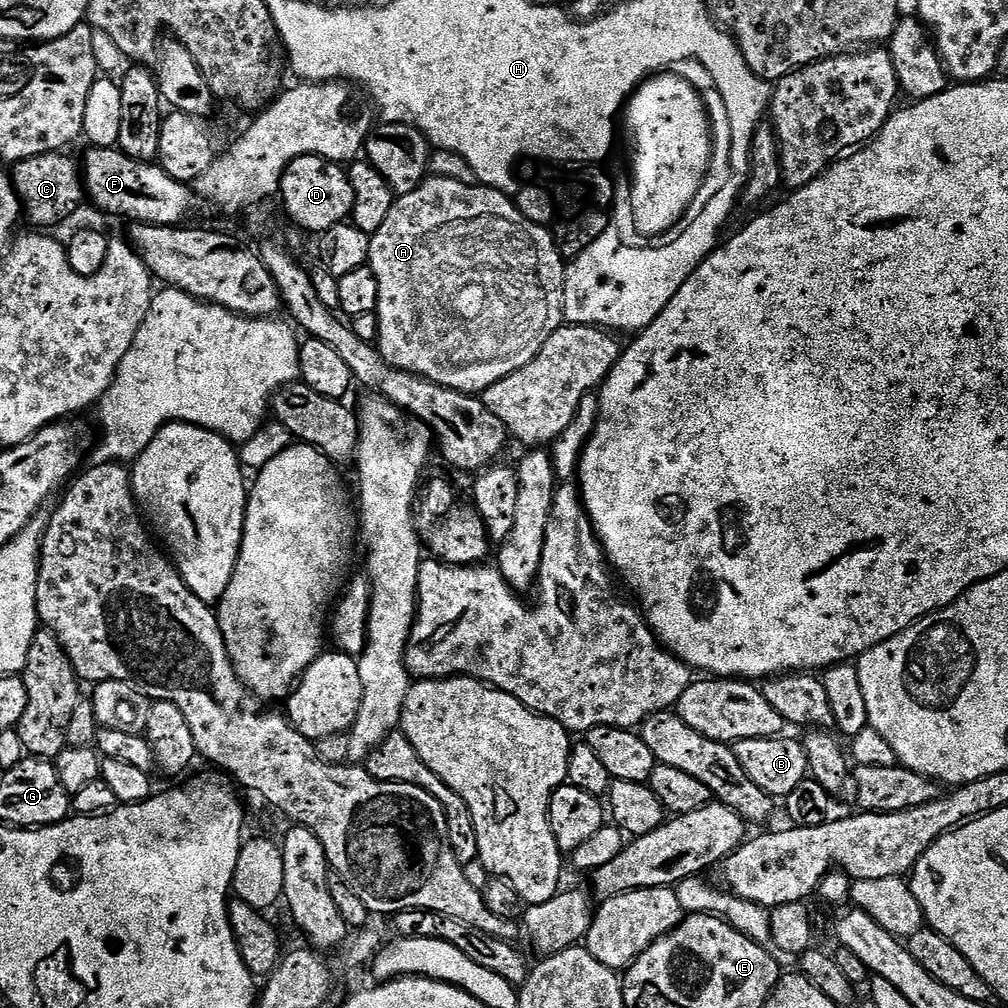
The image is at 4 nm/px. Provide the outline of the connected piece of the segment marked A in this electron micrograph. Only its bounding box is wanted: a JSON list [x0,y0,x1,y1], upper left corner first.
[368,175,566,394]

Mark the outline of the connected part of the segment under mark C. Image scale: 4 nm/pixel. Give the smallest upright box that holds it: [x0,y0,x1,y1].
[11,151,86,230]

